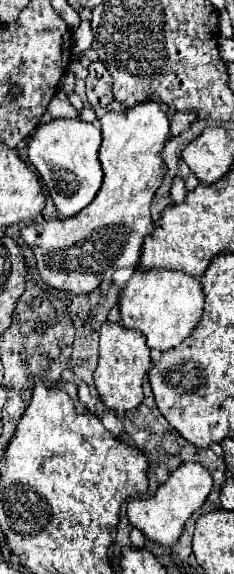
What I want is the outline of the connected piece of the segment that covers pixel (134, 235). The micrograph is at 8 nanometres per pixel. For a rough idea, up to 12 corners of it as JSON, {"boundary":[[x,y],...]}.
{"boundary":[[144,101],[100,117],[104,183],[72,219],[22,229],[70,293],[136,267],[154,231],[170,121]]}

